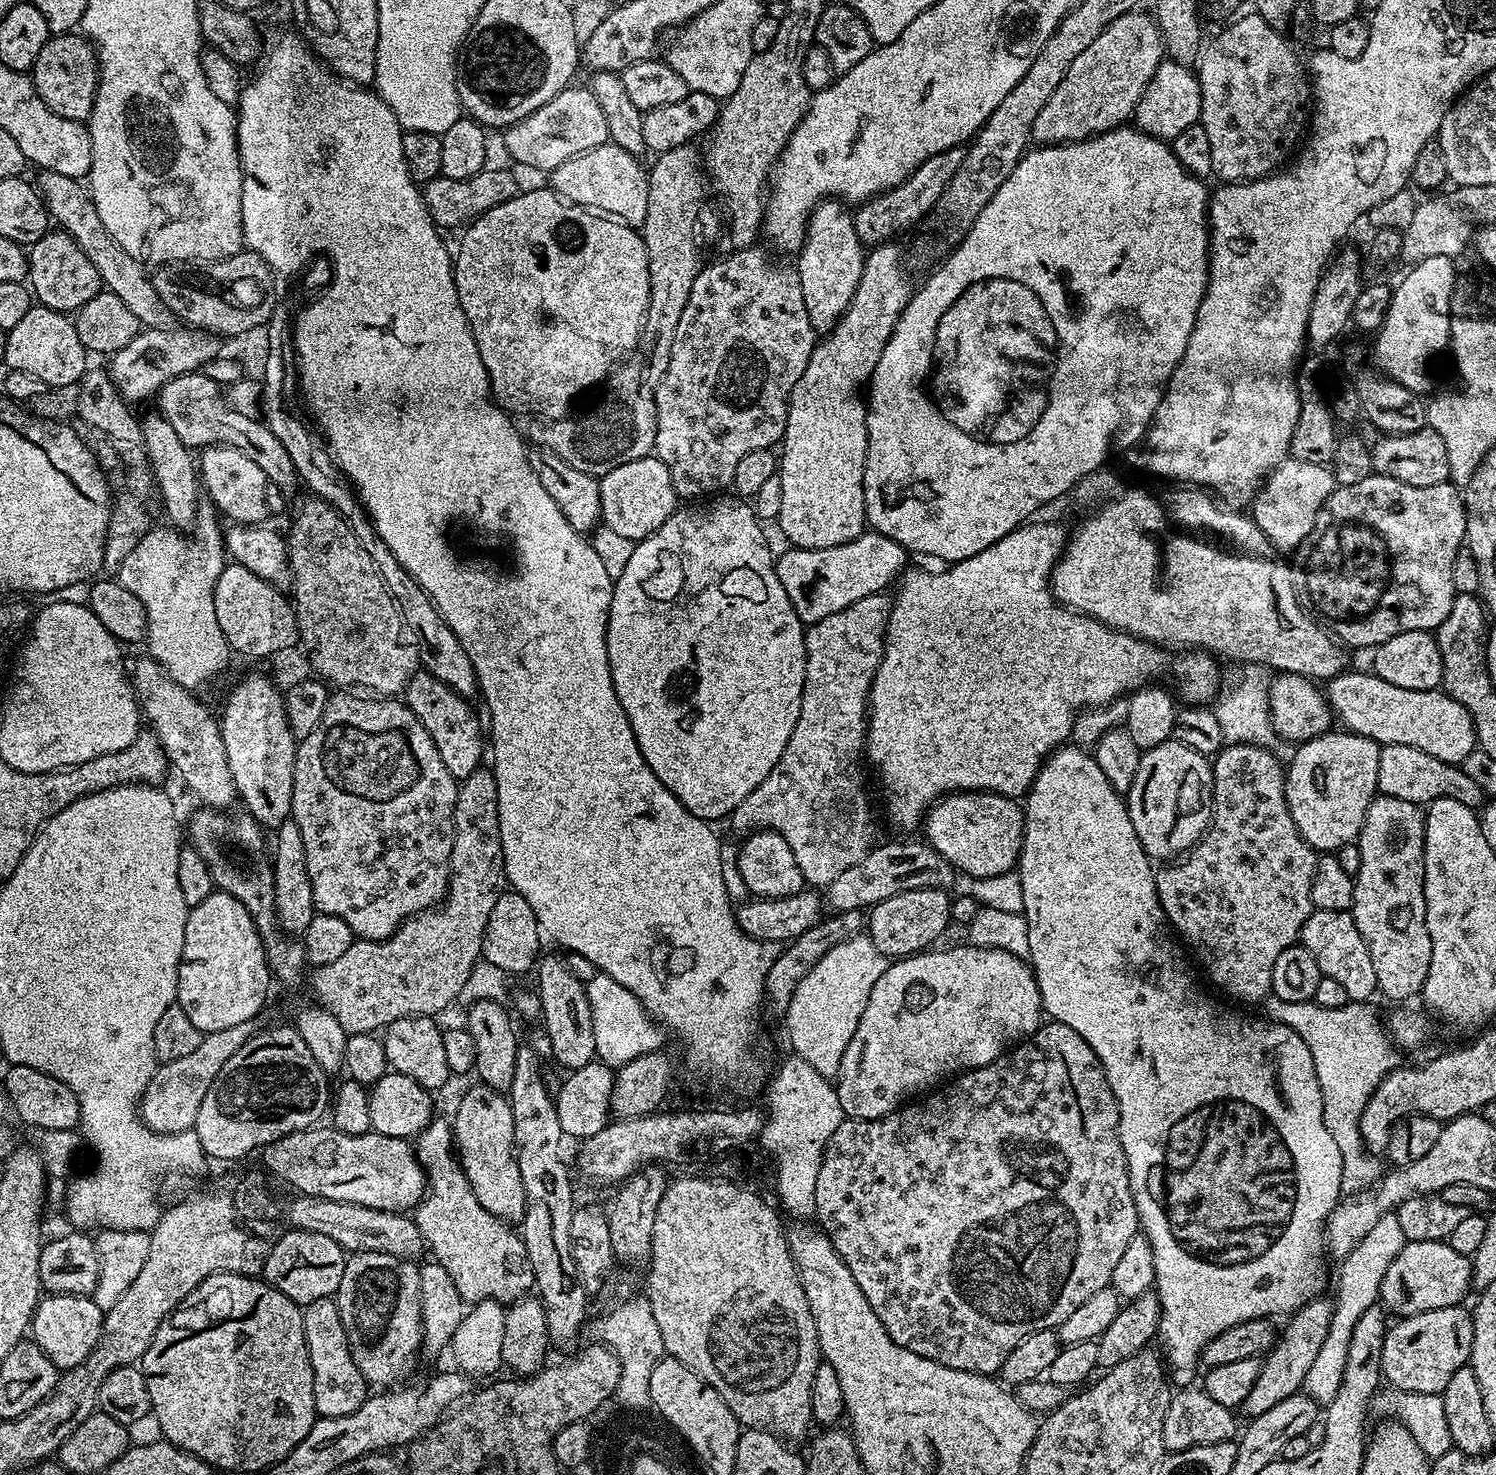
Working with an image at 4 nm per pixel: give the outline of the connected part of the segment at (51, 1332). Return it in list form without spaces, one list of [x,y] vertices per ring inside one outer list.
[[[48,1294],[37,1304],[36,1313],[32,1315],[30,1336],[46,1354],[46,1358],[50,1358],[50,1362],[56,1369],[73,1368],[94,1350],[102,1334],[104,1313],[105,1311],[99,1309],[92,1298]]]

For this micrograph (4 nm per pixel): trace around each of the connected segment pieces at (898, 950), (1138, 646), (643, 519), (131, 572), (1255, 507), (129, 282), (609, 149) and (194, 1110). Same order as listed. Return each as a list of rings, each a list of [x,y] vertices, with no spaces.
[[[923,888],[894,894],[894,898],[886,898],[886,902],[874,905],[866,916],[866,934],[882,955],[903,958],[931,949],[951,924],[952,896],[943,888]]]
[[[1039,520],[1021,524],[1013,532],[1006,534],[1006,538],[994,542],[969,560],[958,560],[945,567],[948,568],[945,572],[928,573],[912,566],[899,577],[900,589],[896,592],[896,600],[894,596],[891,601],[892,610],[888,615],[884,657],[874,674],[874,682],[868,695],[866,760],[867,763],[872,763],[873,770],[880,775],[881,786],[888,791],[889,818],[904,832],[912,832],[915,828],[917,831],[927,816],[928,809],[937,800],[950,796],[953,792],[997,792],[999,796],[1023,797],[1031,789],[1044,761],[1071,737],[1075,718],[1080,712],[1108,705],[1116,697],[1127,697],[1136,689],[1155,681],[1152,679],[1162,675],[1168,668],[1169,653],[1161,645],[1128,636],[1115,628],[1107,628],[1094,617],[1085,616],[1076,609],[1061,604],[1053,596],[1050,587],[1052,571],[1056,569],[1056,563],[1064,552],[1070,532],[1060,524]]]
[[[655,454],[626,462],[626,466],[610,470],[605,476],[599,477],[599,481],[602,494],[600,519],[603,527],[615,530],[617,534],[622,534],[633,542],[654,534],[654,530],[658,530],[658,526],[662,526],[666,518],[676,513],[678,497],[670,478],[670,470]]]
[[[204,502],[197,507],[196,522],[190,534],[171,526],[153,526],[127,554],[118,571],[120,584],[126,586],[130,594],[135,594],[142,606],[146,606],[147,655],[160,663],[174,682],[189,690],[196,690],[199,684],[214,679],[227,666],[230,657],[226,634],[222,634],[222,626],[218,626],[218,614],[214,614],[214,586],[226,563],[225,533],[219,522],[216,509],[211,503]]]
[[[1286,458],[1268,473],[1262,487],[1251,501],[1252,521],[1264,531],[1269,544],[1277,553],[1295,553],[1295,548],[1299,544],[1301,547],[1310,533],[1314,532],[1314,522],[1337,486],[1329,465],[1314,466],[1314,462],[1298,462]]]
[[[47,170],[41,171],[39,175],[38,191],[44,197],[49,217],[55,223],[57,220],[60,223],[57,225],[72,236],[78,246],[82,246],[82,252],[98,269],[101,285],[107,291],[118,295],[144,328],[170,330],[177,327],[176,315],[168,309],[166,302],[162,302],[158,290],[154,290],[152,277],[144,261],[134,258],[134,254],[126,254],[126,250],[122,250],[122,246],[114,242],[114,234],[106,230],[102,218],[98,218],[98,210],[94,206],[89,189],[74,176]]]
[[[611,142],[586,150],[562,162],[550,173],[551,187],[565,201],[619,218],[633,226],[643,225],[648,201],[648,173],[637,157]]]
[[[256,1020],[242,1022],[242,1026],[230,1026],[227,1030],[205,1032],[202,1042],[191,1054],[183,1058],[174,1058],[174,1062],[160,1064],[156,1073],[150,1078],[146,1090],[140,1099],[140,1119],[145,1126],[155,1132],[186,1132],[196,1127],[198,1110],[202,1110],[202,1098],[206,1098],[206,1090],[210,1090],[210,1082],[218,1078],[218,1070],[246,1046],[251,1036],[256,1035]]]

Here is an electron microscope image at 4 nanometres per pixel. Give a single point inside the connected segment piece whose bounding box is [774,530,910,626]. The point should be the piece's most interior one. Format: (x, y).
(819, 581)

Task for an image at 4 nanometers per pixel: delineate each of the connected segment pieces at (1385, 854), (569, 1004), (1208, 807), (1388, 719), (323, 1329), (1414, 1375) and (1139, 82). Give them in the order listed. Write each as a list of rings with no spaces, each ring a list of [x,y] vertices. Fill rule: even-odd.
[[[1377,795],[1370,802],[1370,810],[1366,810],[1366,818],[1362,822],[1362,830],[1358,837],[1362,866],[1356,875],[1354,886],[1354,902],[1351,906],[1354,926],[1358,926],[1358,934],[1362,934],[1362,942],[1366,942],[1366,950],[1370,950],[1370,962],[1374,962],[1374,978],[1379,995],[1389,996],[1392,1002],[1408,1002],[1411,996],[1419,997],[1424,991],[1426,974],[1430,968],[1430,934],[1426,930],[1426,902],[1424,901],[1424,843],[1426,842],[1426,822],[1424,821],[1425,809],[1414,802],[1402,802],[1402,798]]]
[[[547,954],[539,959],[536,966],[537,974],[536,986],[541,998],[542,1028],[545,1036],[550,1038],[551,1059],[555,1059],[567,1071],[580,1069],[582,1066],[593,1063],[596,1057],[594,1026],[585,983],[569,971],[561,957],[558,959]]]
[[[1171,739],[1162,742],[1162,746],[1141,751],[1138,778],[1134,778],[1134,786],[1130,786],[1130,790],[1126,793],[1126,803],[1130,822],[1134,822],[1134,834],[1138,834],[1138,842],[1142,842],[1142,850],[1146,850],[1149,860],[1175,861],[1188,853],[1203,838],[1204,831],[1212,822],[1213,790],[1212,760],[1198,754],[1198,750],[1190,750],[1190,746],[1182,746],[1182,742]]]
[[[1345,670],[1339,676],[1333,676],[1326,684],[1328,704],[1332,708],[1335,719],[1340,720],[1349,732],[1370,738],[1381,746],[1414,746],[1430,758],[1438,758],[1447,764],[1463,765],[1464,759],[1473,751],[1477,751],[1476,731],[1474,722],[1460,702],[1450,698],[1443,690],[1402,690],[1402,686],[1390,686],[1390,682],[1382,682],[1382,678],[1371,671],[1352,672]]]
[[[331,1296],[318,1298],[318,1302],[303,1305],[304,1337],[310,1354],[310,1366],[314,1374],[314,1406],[317,1417],[354,1414],[370,1395],[370,1385],[362,1378],[362,1370],[354,1362],[350,1352],[346,1330],[342,1326],[342,1314]]]
[[[1464,1306],[1426,1310],[1397,1319],[1395,1323],[1389,1327],[1382,1342],[1381,1377],[1387,1383],[1389,1380],[1400,1394],[1440,1396],[1454,1370],[1465,1367],[1471,1361],[1474,1342],[1472,1312]]]
[[[1135,10],[1122,14],[1070,62],[1070,70],[1058,82],[1058,90],[1050,94],[1050,102],[1038,110],[1038,118],[1034,118],[1032,140],[1037,145],[1073,144],[1079,140],[1089,140],[1092,136],[1101,136],[1103,132],[1113,132],[1115,128],[1127,125],[1133,119],[1138,102],[1144,93],[1144,87],[1152,80],[1160,61],[1165,59],[1164,46],[1160,28],[1151,15],[1143,10]]]

